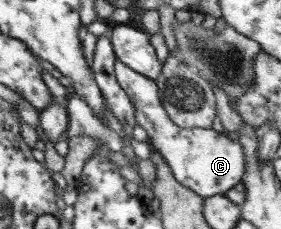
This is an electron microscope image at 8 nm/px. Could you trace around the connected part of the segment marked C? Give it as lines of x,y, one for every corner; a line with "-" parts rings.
119,60
114,64
114,77
117,85
129,96
136,125
145,130
149,143
161,154
166,165
170,167
173,179
179,185
205,199
224,194
232,189
233,185
241,184
246,165
242,147
236,140
231,140
229,135
215,132
212,128
177,127
161,108
154,81
135,73

